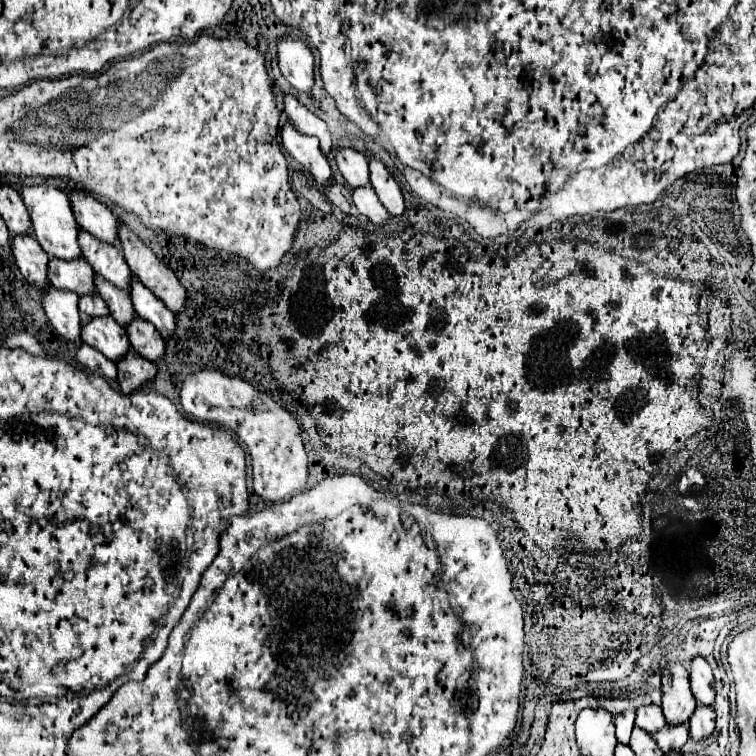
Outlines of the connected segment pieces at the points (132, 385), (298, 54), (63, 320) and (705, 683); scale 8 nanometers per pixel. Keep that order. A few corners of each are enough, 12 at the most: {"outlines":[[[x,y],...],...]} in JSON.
{"outlines":[[[136,356],[120,358],[118,384],[124,394],[156,376],[156,364]],[[280,36],[282,76],[298,92],[314,84],[314,54],[300,38]],[[48,286],[42,306],[60,336],[80,346],[78,296]],[[692,658],[692,694],[702,706],[714,704],[712,668]]]}

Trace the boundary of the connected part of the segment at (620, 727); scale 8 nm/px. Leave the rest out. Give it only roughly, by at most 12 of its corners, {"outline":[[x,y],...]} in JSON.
{"outline":[[634,710],[614,716],[618,742],[630,742]]}

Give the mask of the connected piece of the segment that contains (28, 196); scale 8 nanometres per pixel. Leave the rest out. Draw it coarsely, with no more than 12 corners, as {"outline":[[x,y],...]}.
{"outline":[[46,184],[22,186],[44,252],[78,258],[78,224],[68,196]]}

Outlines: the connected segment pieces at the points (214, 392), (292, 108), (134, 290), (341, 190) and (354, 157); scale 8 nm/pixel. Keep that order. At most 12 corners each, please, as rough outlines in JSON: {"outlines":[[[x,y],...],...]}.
{"outlines":[[[236,376],[184,378],[194,420],[236,432],[254,492],[282,502],[304,490],[298,420]],[[292,94],[284,96],[284,110],[302,134],[316,136],[324,154],[332,140],[324,120],[312,114]],[[136,276],[130,298],[136,314],[162,338],[174,332],[174,312]],[[338,182],[324,188],[328,202],[346,214],[358,214],[350,190]],[[336,148],[336,164],[350,188],[368,186],[368,158]]]}

